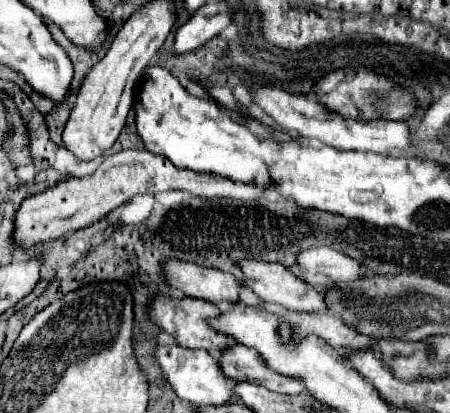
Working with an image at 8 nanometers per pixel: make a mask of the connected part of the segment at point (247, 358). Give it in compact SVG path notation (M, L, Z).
M235 345L231 349L223 349L217 355L219 367L225 373L225 377L233 381L247 381L261 385L269 391L283 393L283 395L299 395L303 393L303 385L299 381L291 381L291 377L279 377L279 373L271 373L257 357L251 353L251 349L243 345Z

